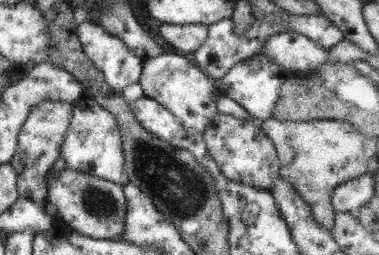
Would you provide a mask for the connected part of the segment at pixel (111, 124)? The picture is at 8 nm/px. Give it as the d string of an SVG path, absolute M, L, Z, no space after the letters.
M81 96L73 103L72 118L60 158L65 161L67 168L87 173L87 176L109 180L117 185L127 185L129 178L125 170L122 135L115 116L87 96Z

